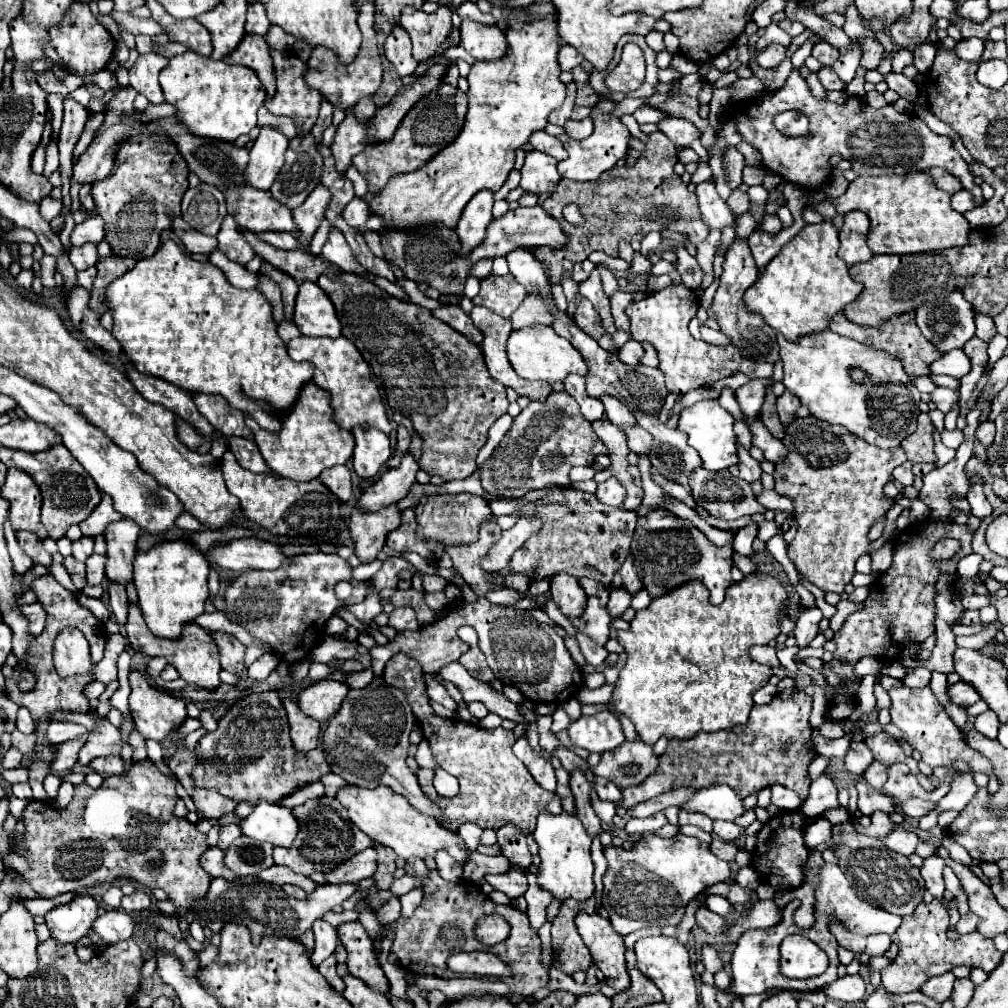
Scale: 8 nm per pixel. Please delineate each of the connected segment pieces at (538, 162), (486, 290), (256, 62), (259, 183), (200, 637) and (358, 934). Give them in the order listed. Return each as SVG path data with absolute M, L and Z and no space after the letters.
M540 151L526 153L526 161L520 171L522 173L520 187L526 191L536 191L538 195L554 193L556 185L562 179L556 165L558 165L558 161L552 161L552 157L544 155Z
M508 273L504 277L486 277L480 283L480 293L472 299L474 305L488 307L490 311L498 313L504 319L510 319L510 315L518 309L520 301L524 301L526 289L514 281L514 277Z
M246 35L244 41L240 41L240 45L224 61L232 63L232 65L244 65L244 67L250 67L252 71L256 71L258 79L266 87L266 99L270 99L276 93L276 75L274 75L274 67L272 67L270 49L268 49L264 37Z
M262 127L250 149L250 161L244 169L244 181L250 187L268 191L280 165L284 165L284 149L288 149L288 139L278 133L278 129Z
M130 605L130 615L128 615L128 623L126 623L124 629L126 629L126 635L128 635L130 647L134 651L144 653L148 657L164 657L170 665L176 667L176 671L180 673L180 677L186 683L194 683L194 685L198 685L202 689L208 689L208 691L214 691L214 689L220 687L222 665L220 665L218 645L212 639L212 635L208 631L204 631L202 627L198 627L194 623L188 623L188 625L184 625L184 633L182 633L180 639L160 639L160 637L154 637L150 633L150 629L144 623L144 617L142 617L140 609L136 605Z
M360 921L354 923L342 923L338 927L338 935L348 951L348 971L354 977L360 977L370 989L388 995L390 991L390 983L374 955L374 945L372 939L368 937L368 933L364 931L364 927L360 925Z

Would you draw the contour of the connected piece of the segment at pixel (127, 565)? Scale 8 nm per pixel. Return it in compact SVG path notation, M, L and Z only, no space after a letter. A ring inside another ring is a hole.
M120 519L116 521L116 525L108 527L108 533L106 533L108 581L120 583L120 585L132 583L132 563L136 557L138 535L140 535L140 529L136 529L136 525L132 525L132 521L128 519Z

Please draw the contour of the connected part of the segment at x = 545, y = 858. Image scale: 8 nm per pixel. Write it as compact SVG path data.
M540 813L536 821L536 831L534 839L538 843L538 855L540 855L540 865L538 865L538 885L548 891L552 897L558 901L566 899L576 899L576 901L586 901L594 895L594 863L590 859L590 845L592 837L584 833L584 827L580 825L580 819L576 815L560 813L560 815L550 815L550 813Z

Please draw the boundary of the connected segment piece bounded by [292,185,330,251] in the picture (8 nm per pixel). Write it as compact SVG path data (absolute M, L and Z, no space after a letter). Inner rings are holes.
M318 185L300 207L292 209L292 217L296 221L298 249L300 251L308 251L310 241L312 241L314 233L318 231L318 227L320 227L320 223L324 219L324 209L326 209L328 201L330 201L328 189Z

